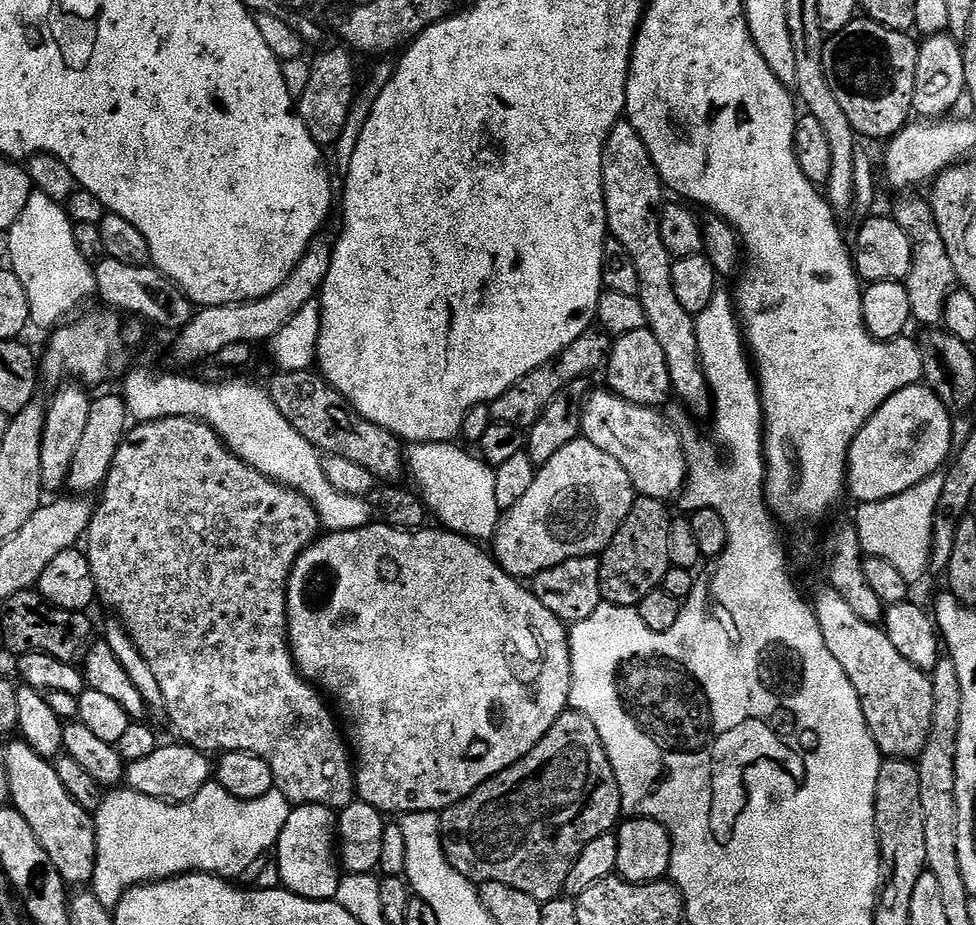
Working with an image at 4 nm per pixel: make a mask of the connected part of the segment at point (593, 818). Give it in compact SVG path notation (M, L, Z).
M569 710L521 760L491 776L466 798L439 813L440 845L450 866L473 884L502 882L505 886L514 886L514 890L522 890L522 894L530 894L542 906L563 893L566 874L578 862L578 854L594 838L613 831L621 816L618 778L598 738L598 730L594 730L590 718Z

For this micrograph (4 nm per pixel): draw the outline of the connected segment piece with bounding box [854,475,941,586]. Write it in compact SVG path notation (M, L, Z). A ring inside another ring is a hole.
M934 475L918 482L918 486L910 486L910 490L897 496L860 504L854 517L860 545L864 547L865 553L890 562L890 566L894 566L894 570L898 570L898 574L902 574L910 586L916 586L923 578L924 570L930 566L932 526L934 510L940 497L940 481L941 477Z

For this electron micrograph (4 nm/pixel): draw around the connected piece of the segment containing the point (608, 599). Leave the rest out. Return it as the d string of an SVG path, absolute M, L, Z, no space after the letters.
M637 495L626 522L614 534L611 542L599 553L600 599L605 604L619 608L636 608L646 598L646 594L660 587L666 570L673 567L670 558L670 530L673 513L668 513L669 505L663 500Z

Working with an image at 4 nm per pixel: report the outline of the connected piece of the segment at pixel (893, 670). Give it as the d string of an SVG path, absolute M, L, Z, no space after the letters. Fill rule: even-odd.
M824 586L814 599L816 621L822 630L822 638L826 638L826 647L834 659L846 670L846 678L854 682L854 690L858 690L858 698L862 702L862 714L866 714L866 722L874 742L878 746L881 757L898 760L915 761L926 746L926 738L930 738L930 726L934 718L932 677L927 672L918 670L918 666L910 666L902 654L890 642L883 627L870 622L862 622L862 618L854 615L848 603L843 600L838 590Z

